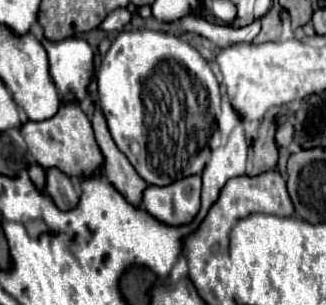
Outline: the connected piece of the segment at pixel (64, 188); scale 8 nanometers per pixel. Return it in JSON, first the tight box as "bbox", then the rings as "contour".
{"bbox":[45,167,79,211],"contour":[[[51,167],[45,171],[47,175],[47,183],[45,183],[45,191],[47,195],[53,197],[55,205],[63,211],[75,207],[75,203],[79,201],[79,189],[77,189],[77,179],[73,181],[69,175],[65,175],[63,171],[59,171],[57,167]]]}

